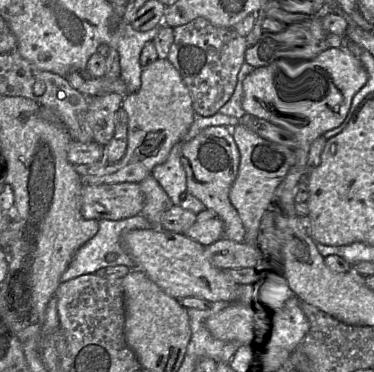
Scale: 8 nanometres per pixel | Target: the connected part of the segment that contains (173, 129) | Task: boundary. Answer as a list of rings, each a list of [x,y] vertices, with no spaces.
[[[157,59],[141,74],[141,87],[127,95],[122,109],[128,116],[128,144],[124,157],[113,164],[105,164],[95,175],[81,177],[83,186],[142,182],[155,166],[163,164],[172,149],[190,129],[195,112],[188,87],[181,75],[168,61]]]

